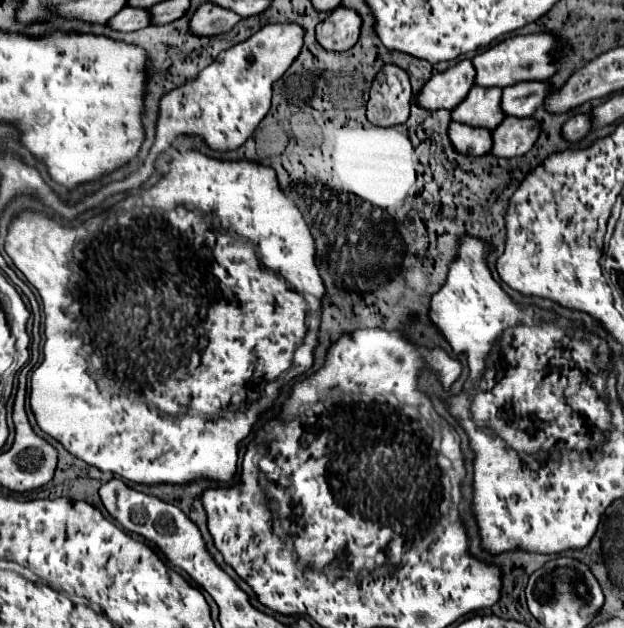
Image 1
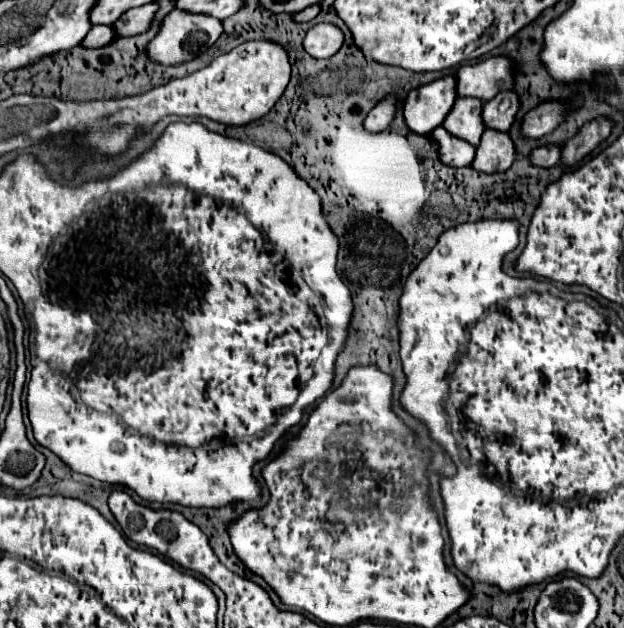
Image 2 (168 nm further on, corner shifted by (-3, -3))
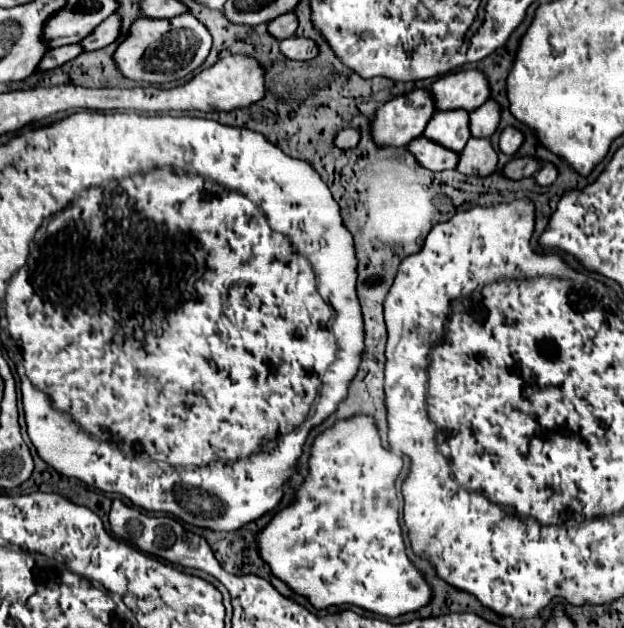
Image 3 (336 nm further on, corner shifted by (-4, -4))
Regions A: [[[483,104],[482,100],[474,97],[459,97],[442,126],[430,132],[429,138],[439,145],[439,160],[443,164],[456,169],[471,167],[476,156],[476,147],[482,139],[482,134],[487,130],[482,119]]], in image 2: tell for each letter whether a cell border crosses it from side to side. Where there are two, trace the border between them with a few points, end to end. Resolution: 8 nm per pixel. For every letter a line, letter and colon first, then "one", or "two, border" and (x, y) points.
A: two, border (443, 125), (447, 131), (469, 141), (475, 147)

